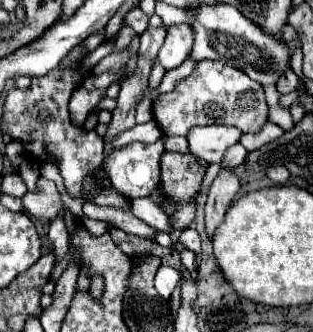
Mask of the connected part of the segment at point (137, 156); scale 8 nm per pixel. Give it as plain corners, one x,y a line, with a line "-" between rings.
163,138
153,144
131,142
119,150
113,150
103,160
111,184
131,198
149,196
161,182
161,154
165,152

